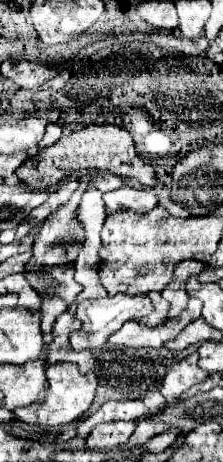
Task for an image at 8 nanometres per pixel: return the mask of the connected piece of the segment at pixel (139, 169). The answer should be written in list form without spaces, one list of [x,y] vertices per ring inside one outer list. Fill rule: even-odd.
[[[95,123],[93,127],[85,127],[72,132],[70,135],[62,136],[55,144],[43,151],[39,151],[37,157],[27,159],[19,169],[17,177],[18,185],[27,185],[35,191],[45,191],[51,186],[66,181],[83,179],[91,171],[105,173],[114,183],[114,177],[128,181],[131,179],[145,187],[157,185],[157,173],[155,167],[145,163],[143,157],[135,149],[135,141],[131,133],[125,127],[119,127],[117,123]]]

